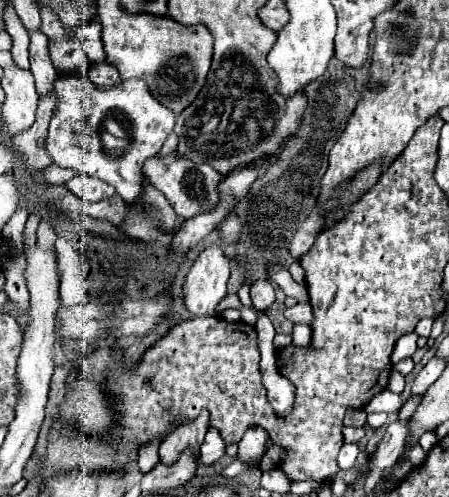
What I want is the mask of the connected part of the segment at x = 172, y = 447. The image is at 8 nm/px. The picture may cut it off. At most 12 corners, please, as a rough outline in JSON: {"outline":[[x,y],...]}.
{"outline":[[206,412],[174,430],[158,448],[160,462],[174,464],[184,450],[200,456],[208,432]]}

